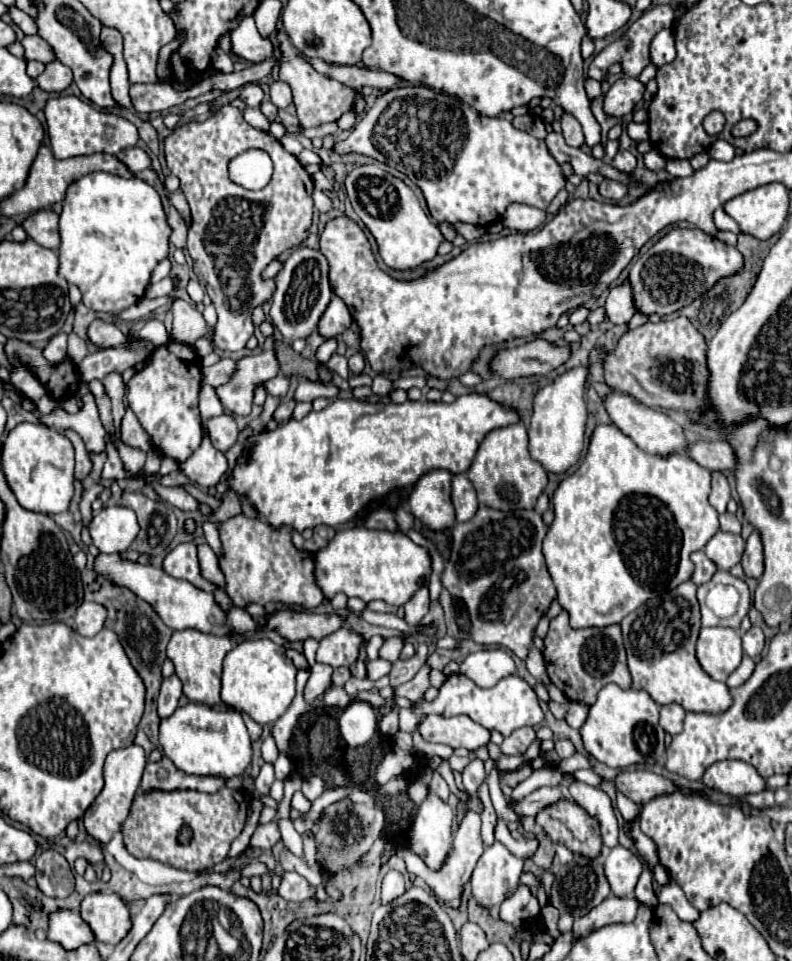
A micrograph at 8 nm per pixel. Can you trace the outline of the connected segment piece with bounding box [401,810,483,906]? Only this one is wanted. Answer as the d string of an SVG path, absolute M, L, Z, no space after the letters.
M467 810L465 818L463 818L461 824L459 824L459 830L457 830L457 834L455 834L455 838L453 838L451 852L447 854L447 860L445 860L443 868L439 868L439 872L429 870L427 864L425 864L415 852L411 852L411 850L401 850L401 854L403 854L405 864L407 864L407 870L409 870L411 874L421 876L421 878L431 886L431 890L433 890L441 900L445 900L447 906L459 906L461 888L463 888L465 882L471 880L471 872L473 872L473 868L475 868L479 856L483 854L483 842L481 842L481 816L479 816L477 812L473 812L473 810Z

